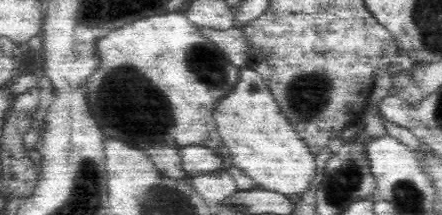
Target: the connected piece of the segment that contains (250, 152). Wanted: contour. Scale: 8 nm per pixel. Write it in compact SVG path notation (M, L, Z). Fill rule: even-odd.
M250 68L239 70L238 78L233 87L218 96L210 104L211 118L214 119L214 126L220 135L221 145L228 148L229 160L227 164L232 164L240 168L249 178L254 180L256 187L263 190L296 195L306 192L313 176L315 175L315 158L298 138L291 125L279 112L279 108L274 103L270 91L267 90L266 84L263 83L262 77L256 71Z

